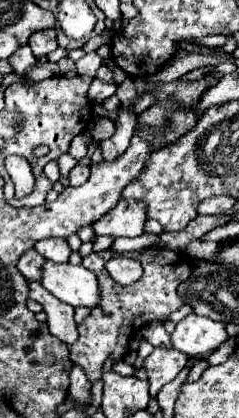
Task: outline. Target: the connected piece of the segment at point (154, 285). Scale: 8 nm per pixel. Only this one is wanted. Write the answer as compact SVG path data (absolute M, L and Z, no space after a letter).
M154 246L154 248L146 248L140 252L128 252L126 256L136 258L142 268L144 268L144 276L130 284L130 286L122 286L118 282L112 280L112 276L106 270L106 260L100 254L90 254L84 258L82 266L92 270L98 276L98 286L100 286L100 294L102 300L96 308L92 308L90 316L78 326L80 338L76 344L70 346L70 358L80 364L88 376L90 382L96 382L102 376L102 364L106 360L124 360L126 352L128 352L128 342L140 332L140 328L152 320L164 320L166 316L170 316L172 312L176 312L184 302L180 300L176 288L182 280L186 280L190 276L190 266L184 258L170 252L166 248Z

